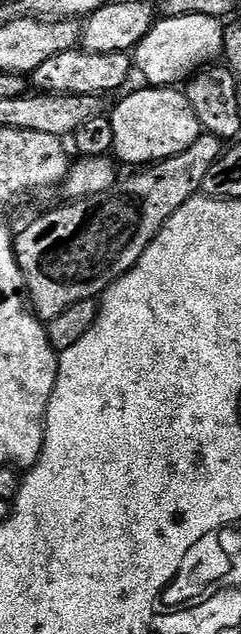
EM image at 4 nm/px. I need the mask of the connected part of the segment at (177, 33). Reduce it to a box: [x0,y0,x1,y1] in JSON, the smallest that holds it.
[134,16,224,88]

